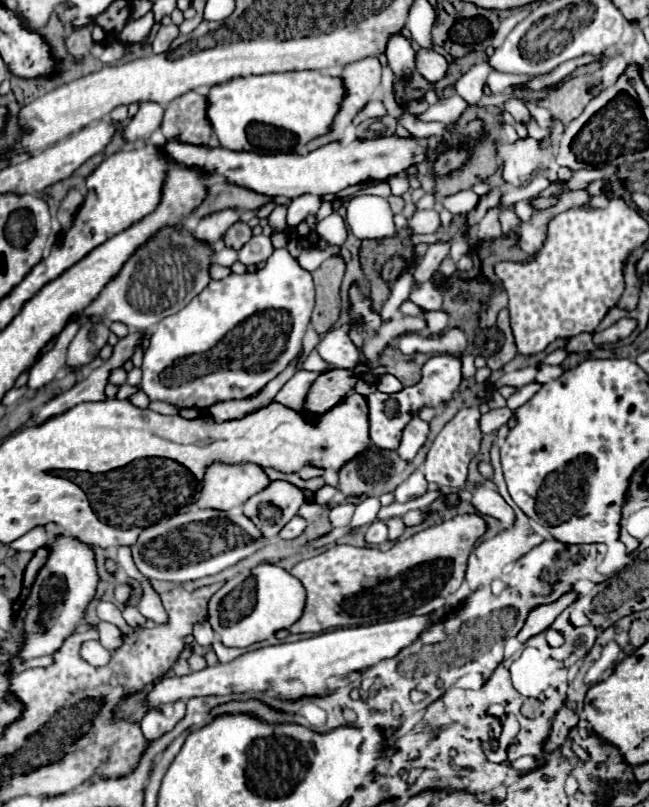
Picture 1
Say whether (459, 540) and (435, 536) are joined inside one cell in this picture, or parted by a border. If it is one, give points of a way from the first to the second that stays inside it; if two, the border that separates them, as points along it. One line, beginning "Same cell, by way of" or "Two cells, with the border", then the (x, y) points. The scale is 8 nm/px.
Same cell, by way of (447, 536)

